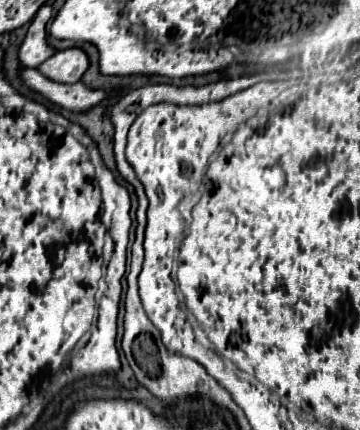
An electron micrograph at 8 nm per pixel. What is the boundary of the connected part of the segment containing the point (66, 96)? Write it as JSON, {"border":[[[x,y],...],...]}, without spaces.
{"border":[[[24,69],[22,79],[28,83],[30,89],[42,93],[52,103],[56,103],[64,109],[70,109],[70,111],[86,111],[109,97],[109,93],[90,89],[82,81],[72,83],[72,85],[50,81],[38,69]]]}

